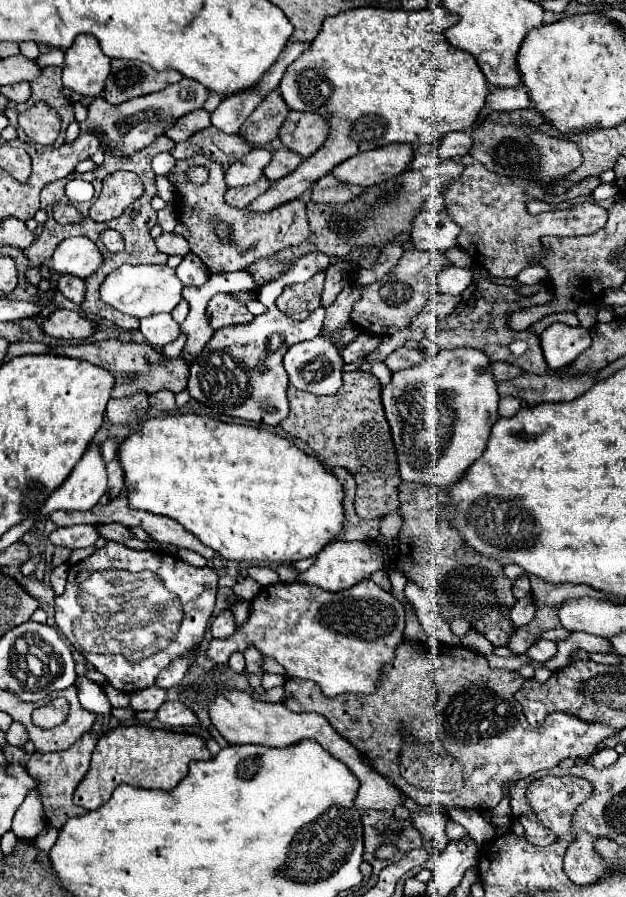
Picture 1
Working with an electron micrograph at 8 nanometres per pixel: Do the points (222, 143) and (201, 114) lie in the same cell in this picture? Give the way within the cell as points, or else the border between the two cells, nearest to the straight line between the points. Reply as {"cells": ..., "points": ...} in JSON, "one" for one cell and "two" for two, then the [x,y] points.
{"cells":"two","points":[[175,143],[183,142],[185,141],[185,139],[190,138],[192,134],[198,133],[200,130],[203,130],[204,128],[207,128],[211,125]]}

